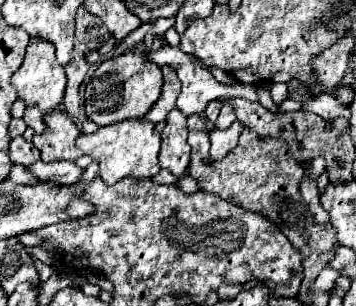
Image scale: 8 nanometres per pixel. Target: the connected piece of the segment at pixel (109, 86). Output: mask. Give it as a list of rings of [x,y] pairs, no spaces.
[[[126,52],[116,58],[104,60],[96,68],[90,82],[86,84],[84,110],[86,116],[98,126],[108,126],[130,118],[144,118],[144,114],[152,108],[152,102],[156,102],[156,98],[160,96],[160,90],[162,90],[160,66],[144,60],[136,52]]]

